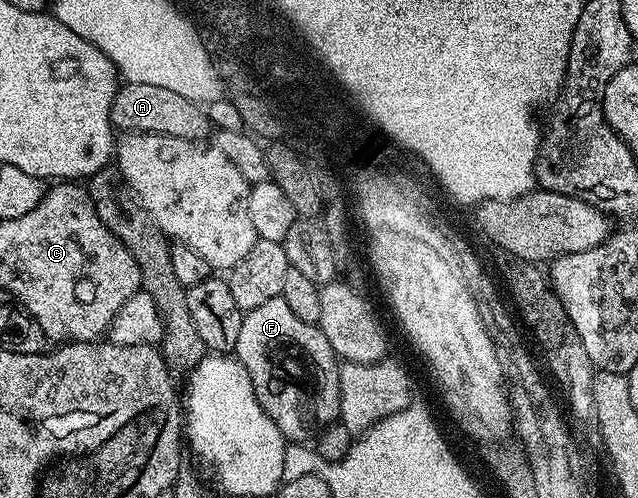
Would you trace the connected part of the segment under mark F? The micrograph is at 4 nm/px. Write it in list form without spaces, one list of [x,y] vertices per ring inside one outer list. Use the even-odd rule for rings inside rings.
[[[268,298],[264,306],[256,306],[256,310],[245,313],[240,326],[240,338],[236,338],[233,355],[248,370],[248,378],[254,387],[256,398],[263,410],[276,422],[276,426],[287,441],[298,442],[303,439],[309,428],[329,426],[339,419],[340,386],[338,385],[339,357],[335,356],[328,338],[324,338],[317,324],[304,322],[304,318],[296,318],[284,298]]]

